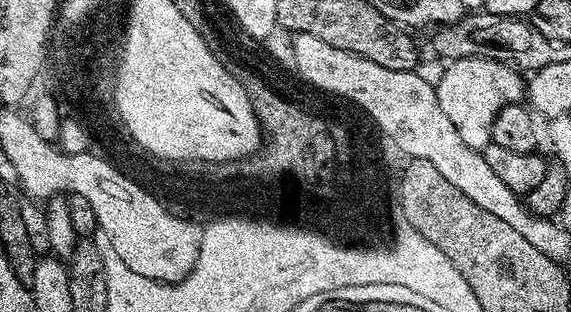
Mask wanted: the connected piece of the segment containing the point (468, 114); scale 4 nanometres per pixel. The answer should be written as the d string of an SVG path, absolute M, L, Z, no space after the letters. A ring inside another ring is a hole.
M488 57L453 58L435 84L436 98L446 117L453 123L462 141L482 151L491 144L493 121L504 106L519 104L524 95L523 74L513 66Z

